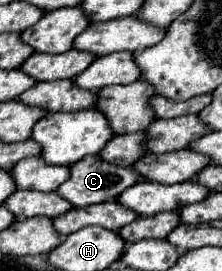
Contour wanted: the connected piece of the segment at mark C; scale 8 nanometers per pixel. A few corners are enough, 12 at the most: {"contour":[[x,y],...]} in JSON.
{"contour":[[100,156],[72,164],[58,194],[76,208],[114,200],[142,180]]}

